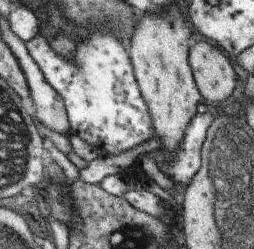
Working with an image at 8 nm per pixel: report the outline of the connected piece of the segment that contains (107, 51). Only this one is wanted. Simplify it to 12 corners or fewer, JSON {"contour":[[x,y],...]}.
{"contour":[[97,26],[68,56],[26,42],[72,134],[101,154],[154,136],[126,44]]}

